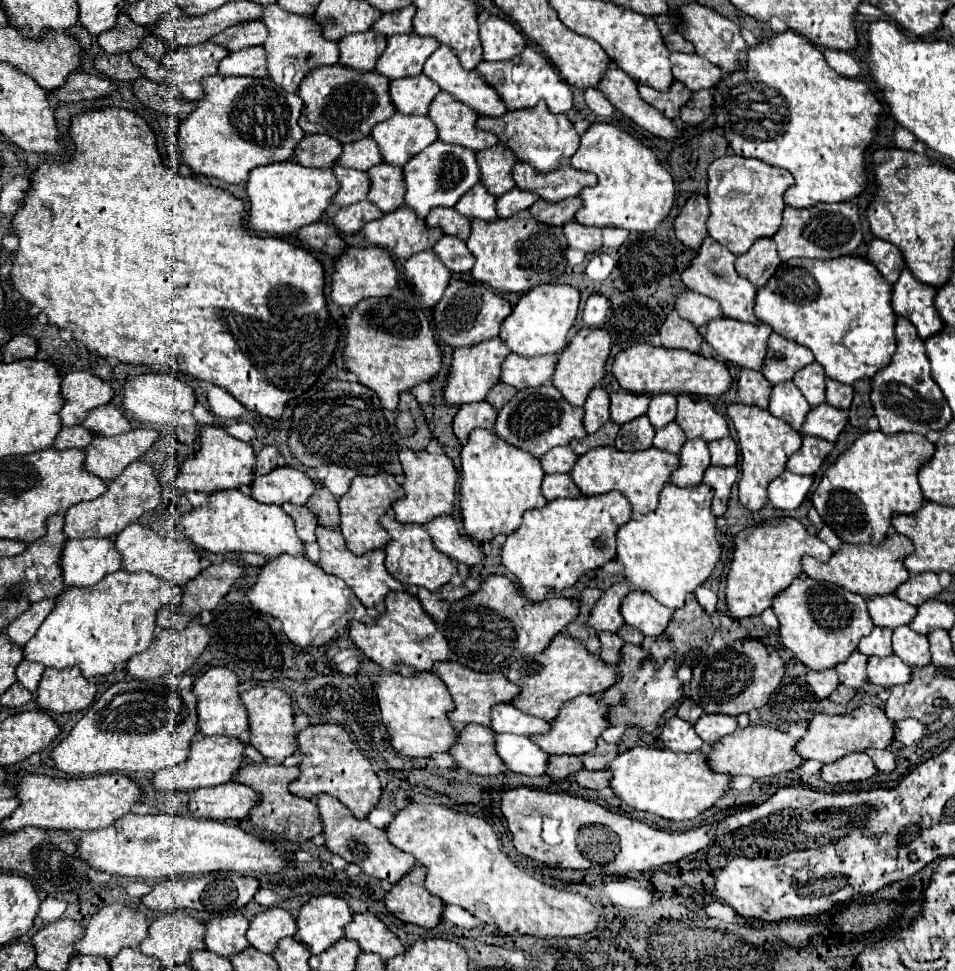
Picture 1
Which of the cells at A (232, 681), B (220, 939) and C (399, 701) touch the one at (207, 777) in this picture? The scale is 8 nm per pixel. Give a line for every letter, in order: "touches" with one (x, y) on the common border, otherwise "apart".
A: touches (219, 735)
B: apart
C: apart

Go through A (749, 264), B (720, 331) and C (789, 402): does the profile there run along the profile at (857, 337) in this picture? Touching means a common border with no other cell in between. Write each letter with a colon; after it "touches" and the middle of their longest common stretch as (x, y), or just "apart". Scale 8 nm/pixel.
A: touches (771, 276)
B: touches (767, 324)
C: apart

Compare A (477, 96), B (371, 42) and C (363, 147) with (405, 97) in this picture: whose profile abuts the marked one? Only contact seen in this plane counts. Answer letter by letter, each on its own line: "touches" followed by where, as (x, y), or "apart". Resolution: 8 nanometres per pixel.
A: touches (432, 80)
B: apart
C: apart

